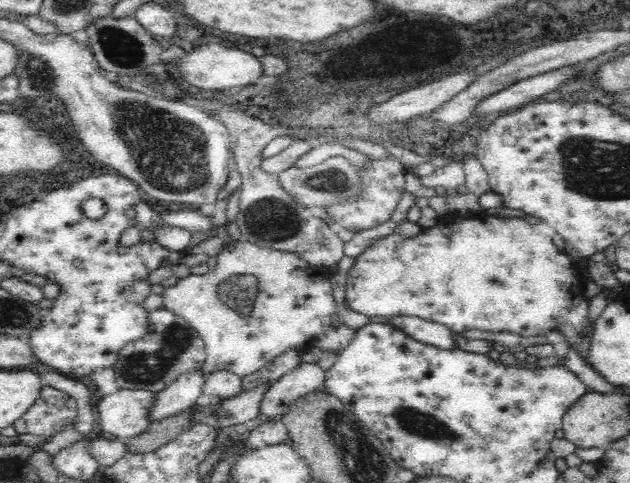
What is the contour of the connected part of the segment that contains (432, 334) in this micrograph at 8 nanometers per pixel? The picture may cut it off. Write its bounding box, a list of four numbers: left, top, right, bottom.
[390,316,456,350]

